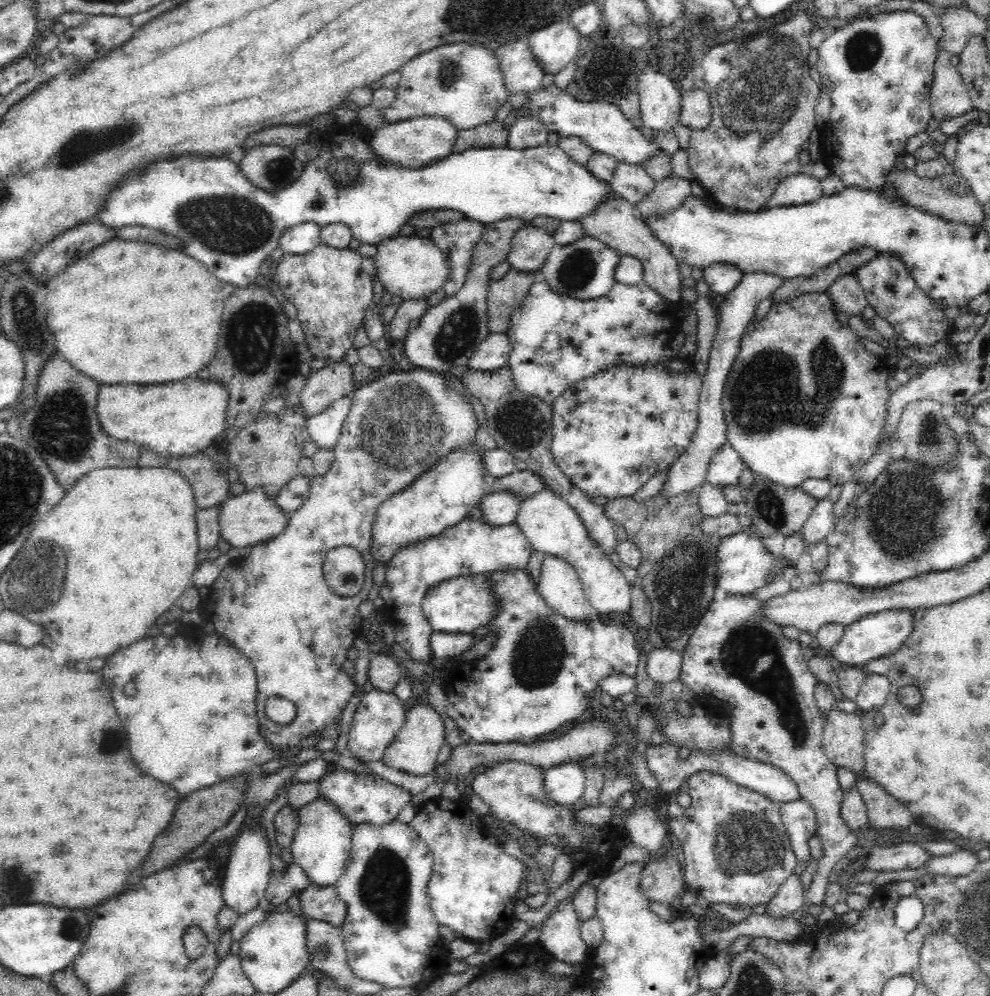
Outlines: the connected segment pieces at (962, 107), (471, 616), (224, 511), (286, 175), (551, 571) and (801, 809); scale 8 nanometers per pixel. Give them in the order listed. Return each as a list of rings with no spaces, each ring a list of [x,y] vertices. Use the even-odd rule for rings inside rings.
[[[941,48],[933,64],[929,90],[931,115],[938,121],[948,120],[970,112],[974,103],[959,70],[952,66],[951,54]]]
[[[488,573],[468,574],[447,578],[432,585],[423,600],[423,613],[436,632],[472,633],[478,628],[490,626],[500,612],[500,599],[496,597],[496,585],[488,579]]]
[[[262,487],[245,490],[240,495],[228,496],[219,505],[218,524],[220,536],[232,548],[242,548],[267,541],[283,532],[288,516],[276,505],[274,498],[268,498]]]
[[[267,144],[246,152],[250,154],[244,154],[239,163],[242,175],[254,187],[270,194],[288,189],[304,171],[305,164],[288,147]]]
[[[540,555],[543,565],[537,592],[546,606],[568,622],[586,622],[596,615],[583,591],[576,569],[563,558]]]
[[[801,799],[782,803],[779,809],[795,859],[800,864],[809,864],[814,859],[808,842],[817,835],[818,828],[814,809]]]

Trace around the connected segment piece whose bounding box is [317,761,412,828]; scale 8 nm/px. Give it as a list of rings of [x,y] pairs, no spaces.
[[[330,761],[329,764],[334,766],[335,769],[326,771],[319,778],[317,798],[319,797],[331,804],[352,827],[368,824],[380,828],[384,824],[392,823],[396,821],[396,818],[400,816],[400,810],[412,798],[399,786],[390,784],[374,772],[371,774],[356,773],[356,770],[340,767],[336,761]]]

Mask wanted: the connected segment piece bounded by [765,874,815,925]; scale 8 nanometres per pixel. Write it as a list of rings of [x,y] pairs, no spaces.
[[[796,875],[788,876],[776,896],[766,904],[765,914],[774,920],[784,920],[790,915],[801,916],[807,925],[815,924],[815,919],[801,906],[804,902],[804,894],[800,879]]]

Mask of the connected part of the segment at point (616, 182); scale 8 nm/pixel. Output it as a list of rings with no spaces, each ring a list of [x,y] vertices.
[[[620,161],[616,168],[616,173],[609,181],[609,185],[628,203],[636,206],[654,191],[654,181],[639,164],[630,165]]]

